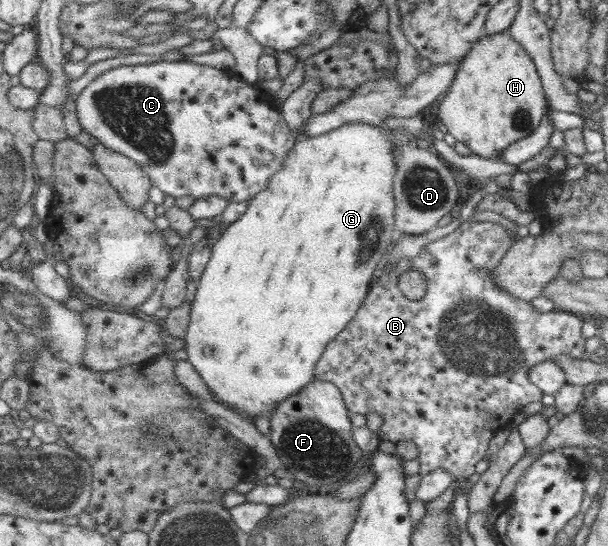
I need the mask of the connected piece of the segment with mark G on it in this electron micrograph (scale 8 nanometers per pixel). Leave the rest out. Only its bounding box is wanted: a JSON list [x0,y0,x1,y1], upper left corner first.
[184,122,396,418]

